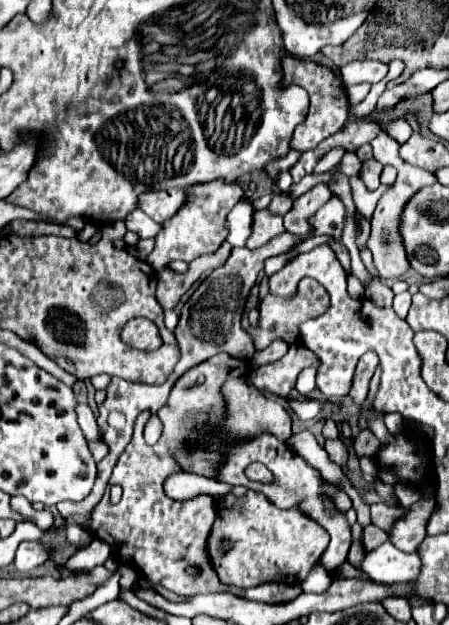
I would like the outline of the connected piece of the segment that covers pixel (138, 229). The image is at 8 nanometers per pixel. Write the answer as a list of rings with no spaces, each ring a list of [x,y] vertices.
[[[139,209],[126,216],[125,224],[129,231],[136,232],[141,239],[155,237],[162,229],[162,224],[155,223]]]

